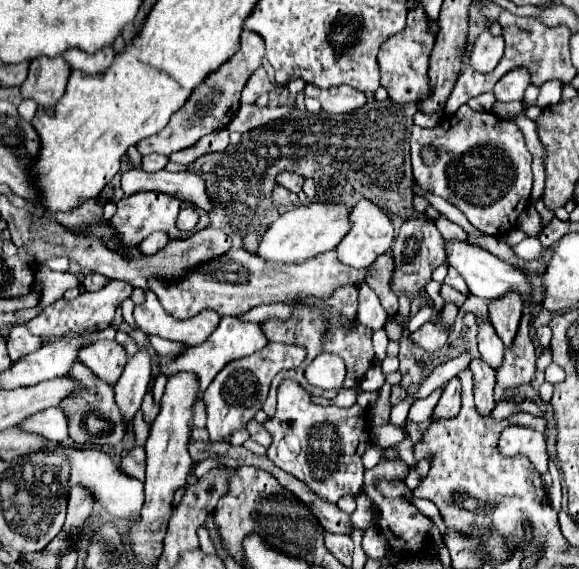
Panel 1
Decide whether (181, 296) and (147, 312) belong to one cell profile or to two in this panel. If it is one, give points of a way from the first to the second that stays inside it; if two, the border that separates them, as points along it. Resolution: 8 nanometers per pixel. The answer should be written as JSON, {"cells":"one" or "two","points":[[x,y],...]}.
{"cells":"two","points":[[151,290],[156,294],[165,311],[175,319],[191,319],[194,315],[208,309],[217,311],[221,317]]}

